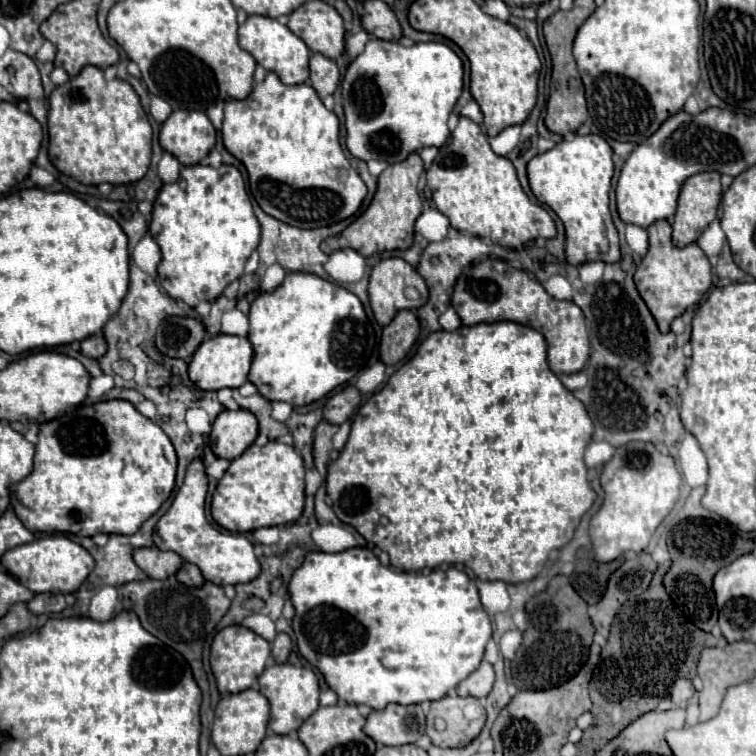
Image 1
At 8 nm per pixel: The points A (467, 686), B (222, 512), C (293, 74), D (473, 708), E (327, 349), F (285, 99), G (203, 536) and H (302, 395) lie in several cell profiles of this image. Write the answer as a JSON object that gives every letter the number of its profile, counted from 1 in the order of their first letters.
{"A":1,"B":2,"C":3,"D":4,"E":5,"F":6,"G":7,"H":5}

